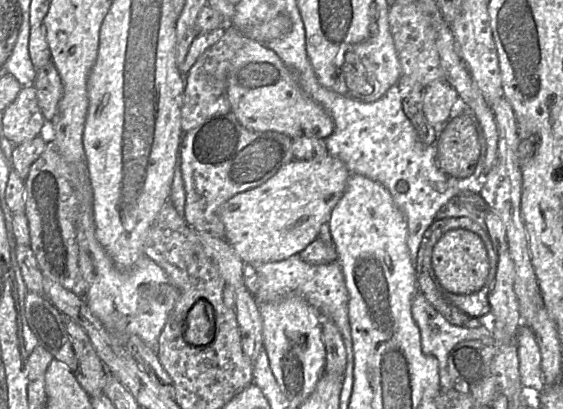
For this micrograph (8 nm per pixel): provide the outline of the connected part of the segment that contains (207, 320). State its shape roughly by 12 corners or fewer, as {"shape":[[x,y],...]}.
{"shape":[[201,299],[189,311],[184,333],[193,346],[215,335],[212,305]]}

